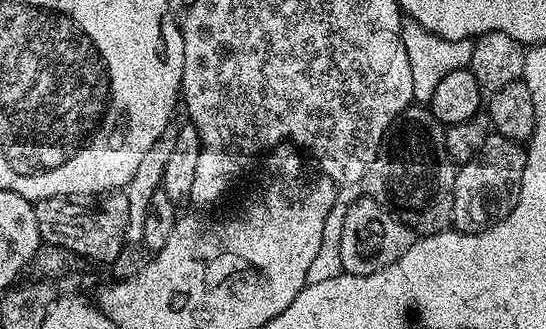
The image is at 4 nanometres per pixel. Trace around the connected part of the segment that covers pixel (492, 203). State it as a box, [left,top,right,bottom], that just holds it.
[452,135,527,233]

